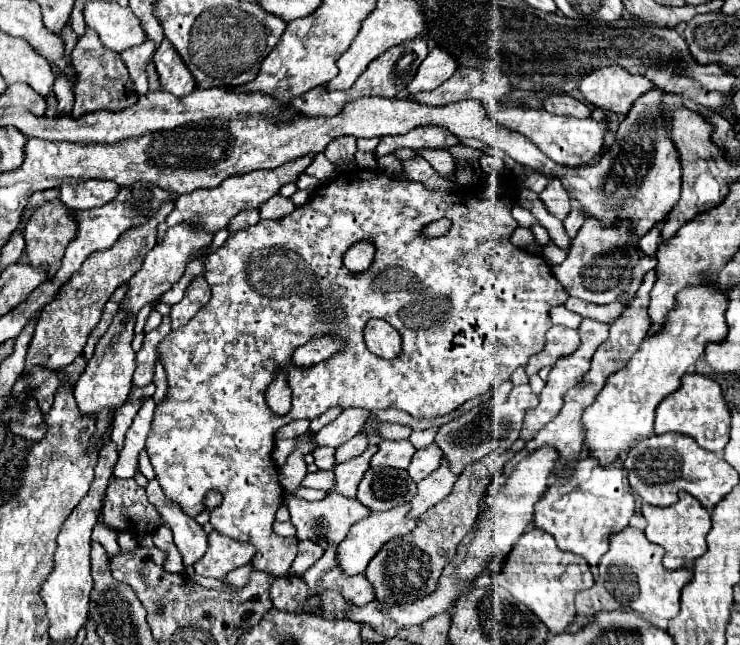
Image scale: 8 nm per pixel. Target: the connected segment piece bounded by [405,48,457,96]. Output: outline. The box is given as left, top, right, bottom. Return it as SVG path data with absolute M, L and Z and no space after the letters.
M433 48L427 54L427 58L421 62L417 74L413 76L413 82L405 86L405 92L413 96L417 92L433 90L439 84L443 84L447 78L451 78L455 70L457 70L455 60L451 60L451 56L447 56L447 52L443 52L441 48Z

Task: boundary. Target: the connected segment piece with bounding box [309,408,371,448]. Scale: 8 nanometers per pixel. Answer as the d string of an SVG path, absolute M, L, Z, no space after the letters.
M345 408L331 424L327 424L319 432L315 432L309 440L315 442L317 446L339 448L343 442L347 442L355 434L363 432L369 416L371 416L371 412L365 408Z

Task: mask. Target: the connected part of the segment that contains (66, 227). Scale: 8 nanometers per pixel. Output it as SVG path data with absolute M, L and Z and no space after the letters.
M61 200L45 202L37 210L33 210L33 214L27 220L27 226L23 230L27 262L31 266L35 266L35 268L47 266L49 268L47 270L47 276L53 278L55 272L61 268L61 260L63 260L65 248L67 248L67 244L71 242L73 236L75 236L75 224L71 224L71 218L69 216L63 216L63 202Z

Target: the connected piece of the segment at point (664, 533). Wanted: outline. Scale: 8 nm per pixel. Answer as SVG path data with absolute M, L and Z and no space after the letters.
M679 492L679 502L669 506L669 508L655 508L655 506L645 504L641 508L641 512L647 518L647 528L645 528L647 540L665 550L665 556L663 556L665 568L669 568L669 570L677 570L677 568L691 570L695 566L695 560L707 552L705 536L711 528L711 516L699 504L699 500L695 496L691 496L689 492Z

